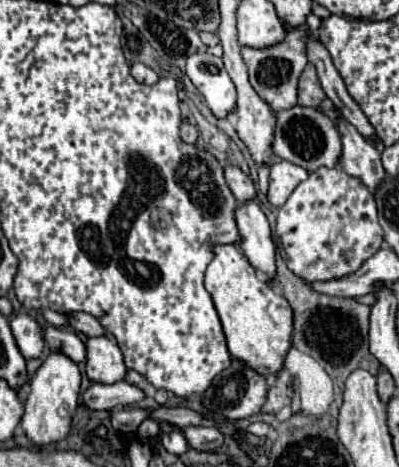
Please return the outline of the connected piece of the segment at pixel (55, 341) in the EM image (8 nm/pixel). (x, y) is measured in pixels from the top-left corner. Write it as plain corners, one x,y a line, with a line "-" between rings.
45,327
43,339
51,351
61,351
75,363
85,361
85,343
77,337
77,333
69,327
57,329
57,327

